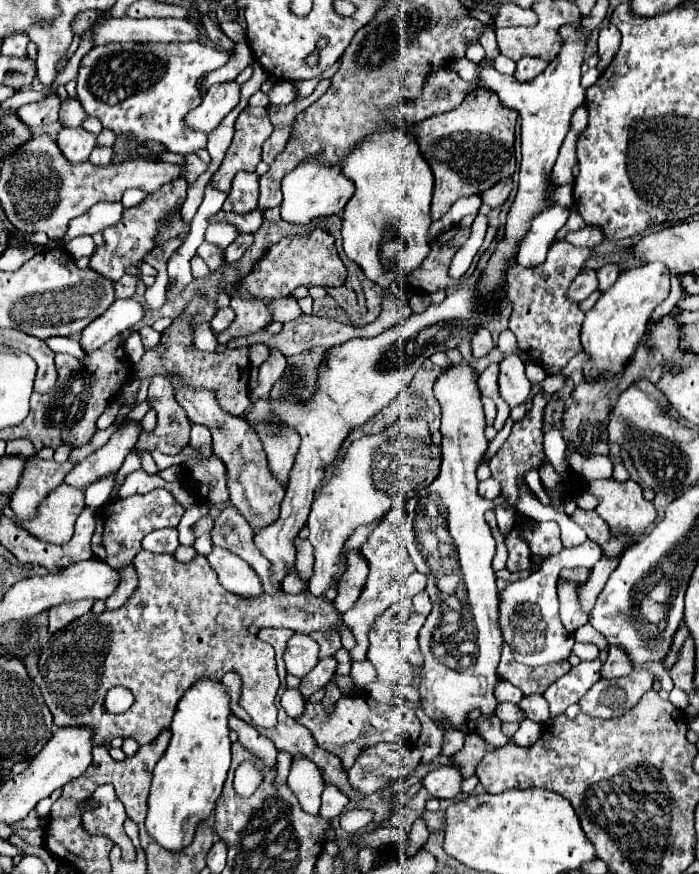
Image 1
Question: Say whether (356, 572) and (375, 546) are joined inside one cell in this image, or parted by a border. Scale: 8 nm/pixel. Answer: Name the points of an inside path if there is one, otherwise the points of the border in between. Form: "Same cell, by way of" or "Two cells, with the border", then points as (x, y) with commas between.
Two cells, with the border (341, 614), (355, 606), (355, 602), (359, 600), (359, 596), (361, 596), (365, 584), (367, 584), (368, 564), (362, 557), (361, 550)

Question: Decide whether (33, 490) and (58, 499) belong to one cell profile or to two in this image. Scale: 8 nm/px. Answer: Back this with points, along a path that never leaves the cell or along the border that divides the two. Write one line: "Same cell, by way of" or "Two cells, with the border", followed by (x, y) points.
Two cells, with the border (10, 505), (13, 512), (20, 518), (20, 521), (30, 520), (32, 517), (35, 517), (40, 501), (43, 501), (49, 492), (52, 492), (63, 483)

